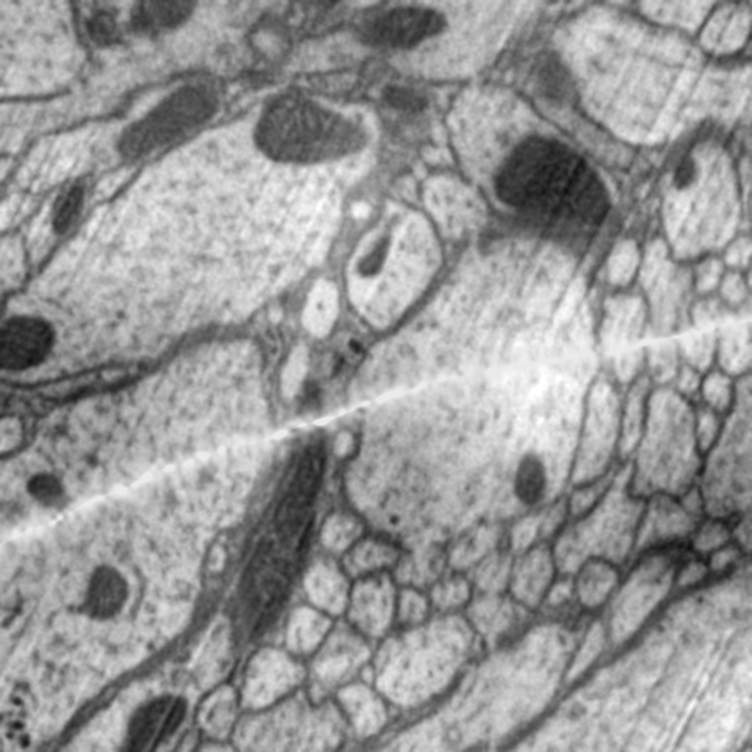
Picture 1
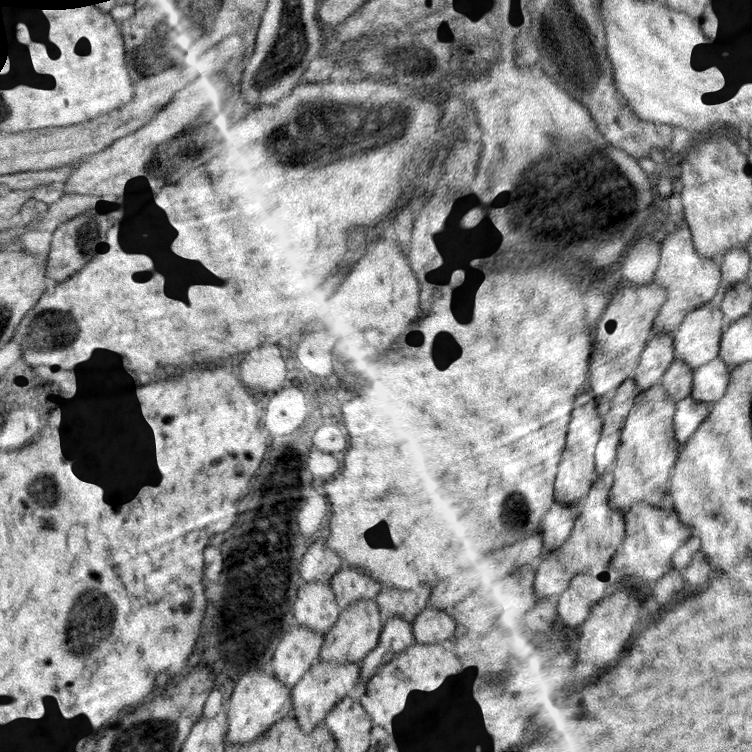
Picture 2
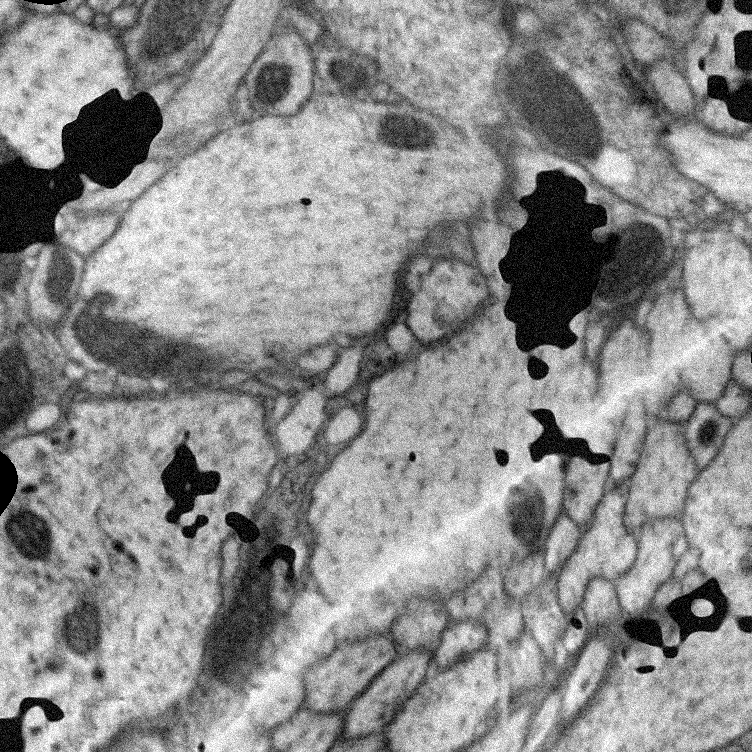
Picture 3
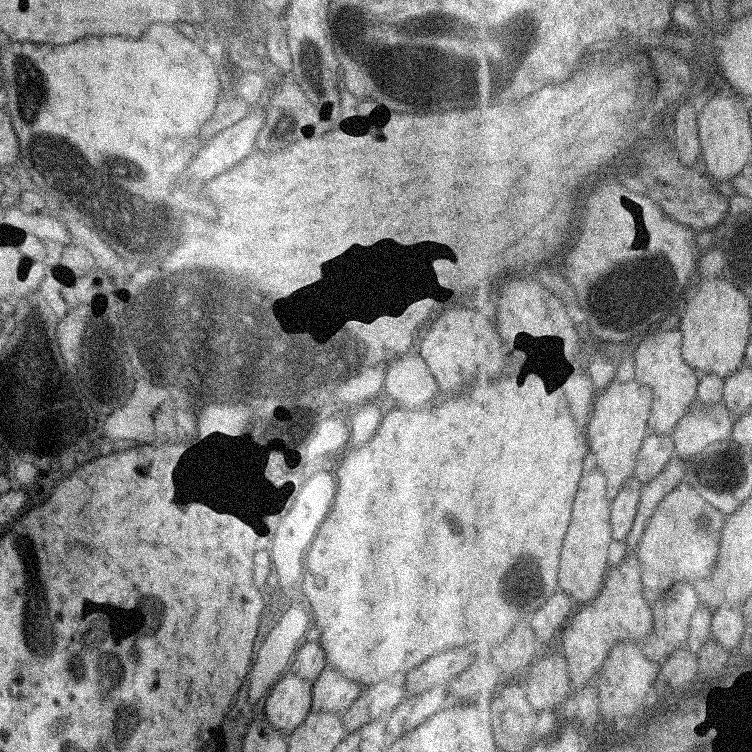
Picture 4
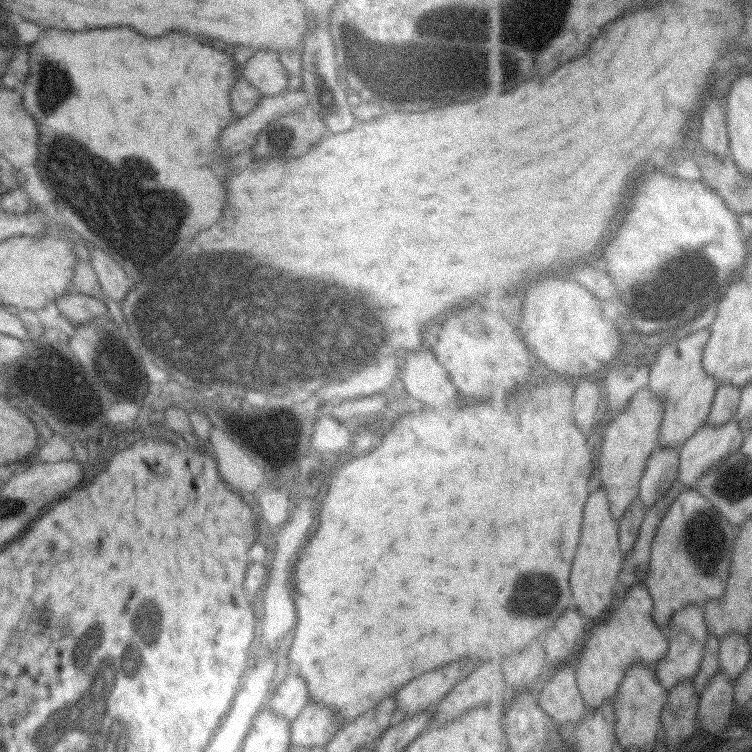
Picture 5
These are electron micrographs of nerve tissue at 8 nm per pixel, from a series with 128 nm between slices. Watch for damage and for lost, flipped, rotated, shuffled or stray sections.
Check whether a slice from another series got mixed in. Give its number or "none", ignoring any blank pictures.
none

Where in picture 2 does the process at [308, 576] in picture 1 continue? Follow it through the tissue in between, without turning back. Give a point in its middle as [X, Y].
[317, 608]

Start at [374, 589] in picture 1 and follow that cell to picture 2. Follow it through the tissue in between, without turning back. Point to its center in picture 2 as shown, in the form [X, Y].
[358, 629]

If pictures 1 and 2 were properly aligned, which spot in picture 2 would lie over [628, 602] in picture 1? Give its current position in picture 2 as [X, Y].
[609, 608]

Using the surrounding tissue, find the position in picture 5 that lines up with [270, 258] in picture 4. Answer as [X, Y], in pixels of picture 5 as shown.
[257, 244]

